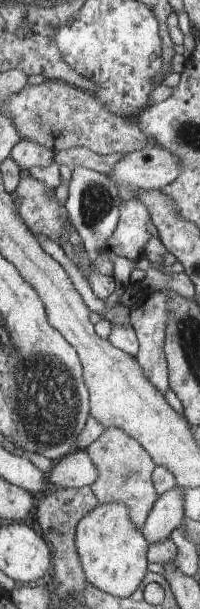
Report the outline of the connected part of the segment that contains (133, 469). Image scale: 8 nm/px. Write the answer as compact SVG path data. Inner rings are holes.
M106 427L101 435L93 441L86 451L91 455L92 461L98 468L97 480L92 484L96 495L104 502L125 501L130 507L133 522L143 529L149 513L155 506L158 494L155 492L153 473L156 467L153 457L143 448L143 445L135 440L126 430L119 427Z

